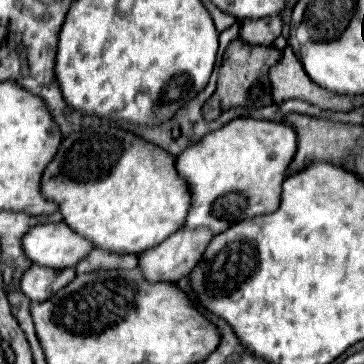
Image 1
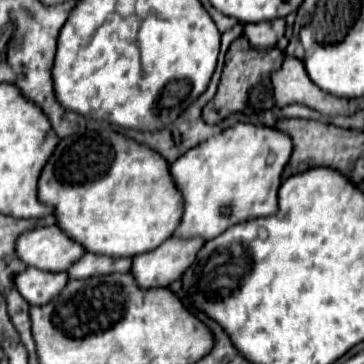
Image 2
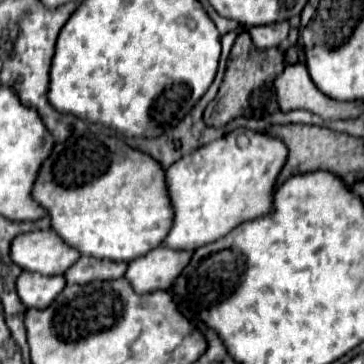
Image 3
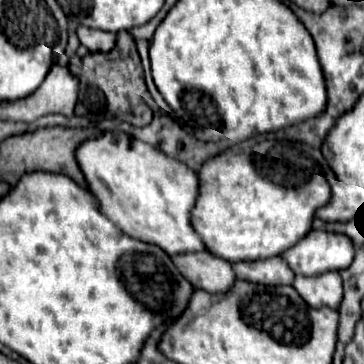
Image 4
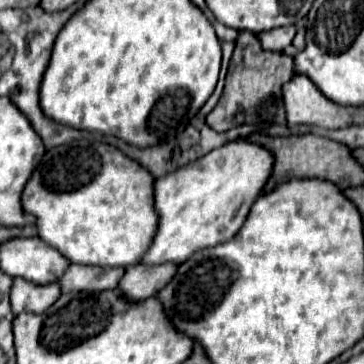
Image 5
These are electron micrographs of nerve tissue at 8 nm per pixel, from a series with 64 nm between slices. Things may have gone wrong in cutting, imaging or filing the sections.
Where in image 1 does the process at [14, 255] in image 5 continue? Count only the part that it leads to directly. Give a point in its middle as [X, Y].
[54, 246]

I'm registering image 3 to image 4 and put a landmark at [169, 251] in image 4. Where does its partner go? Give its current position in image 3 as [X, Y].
[188, 254]

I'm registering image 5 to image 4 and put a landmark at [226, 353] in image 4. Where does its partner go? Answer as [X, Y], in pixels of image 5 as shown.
[131, 356]

